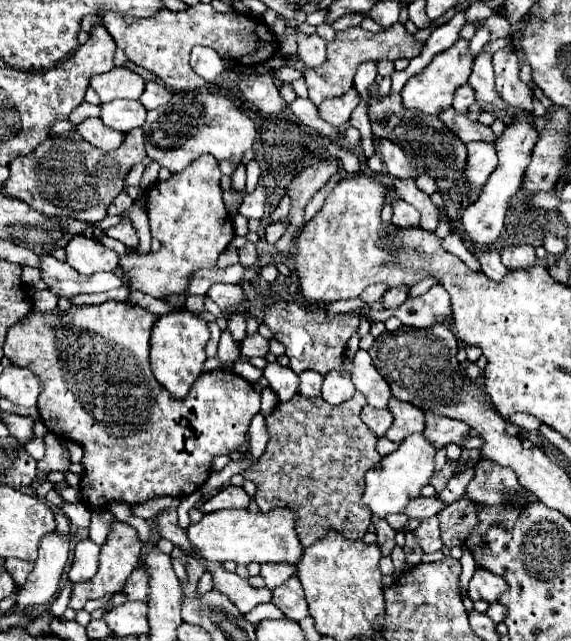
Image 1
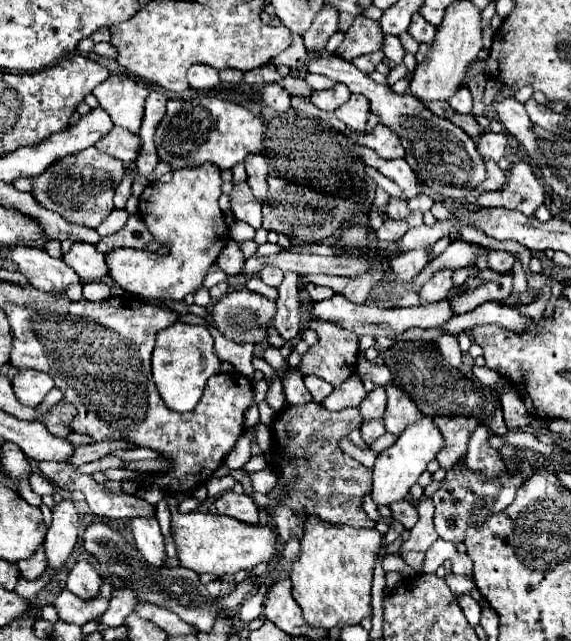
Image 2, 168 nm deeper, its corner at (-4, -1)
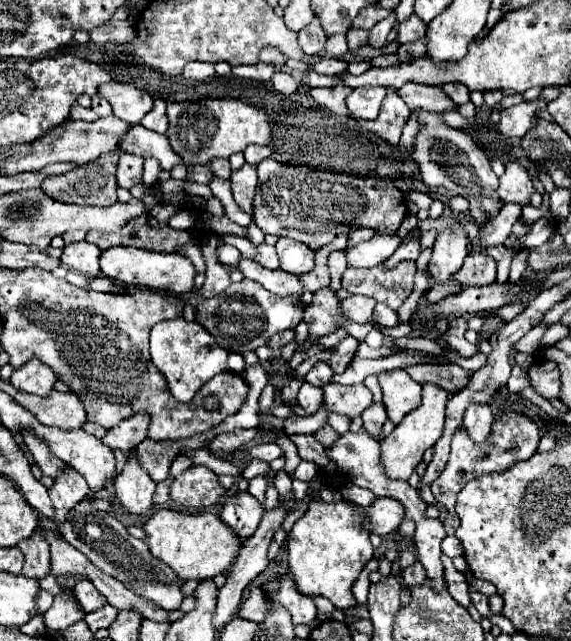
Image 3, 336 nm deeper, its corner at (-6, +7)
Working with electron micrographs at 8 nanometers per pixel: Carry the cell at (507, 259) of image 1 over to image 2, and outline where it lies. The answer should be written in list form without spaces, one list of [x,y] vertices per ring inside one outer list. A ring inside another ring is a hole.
[[[490,251],[490,255],[488,255],[488,267],[498,273],[512,269],[516,261],[518,261],[518,255],[514,255],[510,251]]]

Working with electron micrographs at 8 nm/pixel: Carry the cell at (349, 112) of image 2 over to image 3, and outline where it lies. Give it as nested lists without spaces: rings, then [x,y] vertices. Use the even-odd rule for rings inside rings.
[[[358,87],[346,99],[352,117],[356,119],[374,119],[378,117],[378,109],[382,99],[386,97],[386,89],[382,87]]]

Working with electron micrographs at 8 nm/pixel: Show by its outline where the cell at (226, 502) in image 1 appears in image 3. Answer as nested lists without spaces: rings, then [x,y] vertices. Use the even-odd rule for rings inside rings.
[[[238,491],[238,493],[230,495],[220,511],[220,519],[240,539],[248,539],[254,535],[262,515],[264,515],[262,505],[248,491]]]

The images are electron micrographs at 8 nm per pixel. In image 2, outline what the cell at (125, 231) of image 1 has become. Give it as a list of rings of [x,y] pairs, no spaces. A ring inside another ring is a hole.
[[[132,217],[120,231],[108,235],[108,237],[102,237],[98,241],[98,251],[102,253],[108,253],[112,249],[118,249],[118,247],[134,247],[134,249],[144,249],[146,243],[152,241],[152,235],[146,231],[146,225],[144,225],[144,231],[142,231],[142,219],[138,217]]]

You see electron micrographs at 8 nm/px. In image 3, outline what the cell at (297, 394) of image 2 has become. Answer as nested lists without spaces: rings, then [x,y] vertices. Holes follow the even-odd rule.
[[[304,383],[302,387],[300,387],[300,393],[298,393],[298,403],[304,407],[304,411],[306,411],[306,415],[312,415],[312,413],[316,413],[318,411],[318,407],[322,405],[322,389],[320,387],[314,387],[314,385],[310,385],[310,383]]]

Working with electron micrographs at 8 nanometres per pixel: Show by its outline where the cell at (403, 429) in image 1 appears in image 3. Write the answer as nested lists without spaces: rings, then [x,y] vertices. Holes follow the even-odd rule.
[[[402,369],[380,373],[378,383],[384,393],[384,407],[388,419],[392,419],[396,425],[402,421],[406,413],[416,409],[422,401],[422,385],[416,383]]]

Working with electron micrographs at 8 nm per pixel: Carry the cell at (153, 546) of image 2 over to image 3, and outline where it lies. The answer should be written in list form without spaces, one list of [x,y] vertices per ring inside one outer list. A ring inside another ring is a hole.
[[[134,451],[130,453],[128,463],[124,465],[122,473],[116,477],[114,487],[116,487],[116,499],[134,515],[142,515],[150,511],[156,483],[140,467]]]

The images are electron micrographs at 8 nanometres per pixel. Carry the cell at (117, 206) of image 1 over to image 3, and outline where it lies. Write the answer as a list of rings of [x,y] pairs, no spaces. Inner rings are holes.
[[[120,153],[120,159],[118,159],[118,185],[120,187],[134,187],[142,181],[142,163],[144,159],[140,155],[132,155],[132,153]]]

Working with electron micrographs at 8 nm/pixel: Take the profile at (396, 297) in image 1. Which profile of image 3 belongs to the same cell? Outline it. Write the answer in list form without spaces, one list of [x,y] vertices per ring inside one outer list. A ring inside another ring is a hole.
[[[506,203],[506,207],[502,207],[498,217],[494,217],[494,221],[486,223],[486,227],[480,231],[484,247],[504,243],[506,237],[510,235],[510,231],[512,231],[512,225],[518,221],[520,213],[522,213],[522,205]]]

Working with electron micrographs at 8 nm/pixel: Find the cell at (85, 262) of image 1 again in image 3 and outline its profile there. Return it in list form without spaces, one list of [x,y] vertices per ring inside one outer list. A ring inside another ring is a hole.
[[[80,241],[80,243],[70,243],[64,247],[60,261],[70,267],[76,269],[88,277],[98,277],[100,269],[98,269],[98,257],[100,257],[100,249],[88,241]]]

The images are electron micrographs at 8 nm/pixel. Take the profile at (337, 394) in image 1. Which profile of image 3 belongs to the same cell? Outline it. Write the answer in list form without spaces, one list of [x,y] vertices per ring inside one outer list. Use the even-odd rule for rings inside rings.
[[[364,383],[358,385],[324,385],[324,401],[332,413],[348,419],[360,417],[364,409],[372,405],[372,393]]]

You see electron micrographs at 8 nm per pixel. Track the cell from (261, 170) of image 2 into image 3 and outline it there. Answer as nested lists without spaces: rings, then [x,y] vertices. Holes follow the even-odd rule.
[[[250,145],[250,147],[244,151],[244,157],[246,157],[246,163],[250,163],[250,165],[258,165],[262,159],[270,157],[270,147]]]

